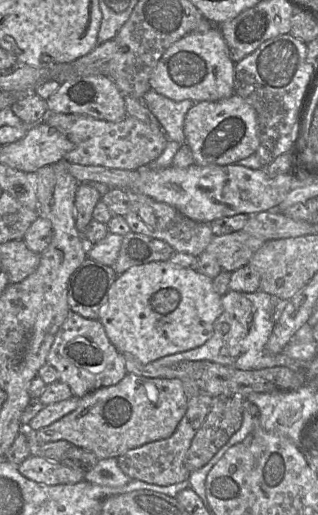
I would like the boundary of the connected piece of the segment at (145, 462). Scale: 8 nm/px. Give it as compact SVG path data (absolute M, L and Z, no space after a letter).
M204 393L190 397L187 411L175 432L167 439L144 444L118 457L118 465L121 470L131 479L159 486L168 486L188 480L192 471L186 465L186 456L193 438L208 414L212 399L213 397Z

